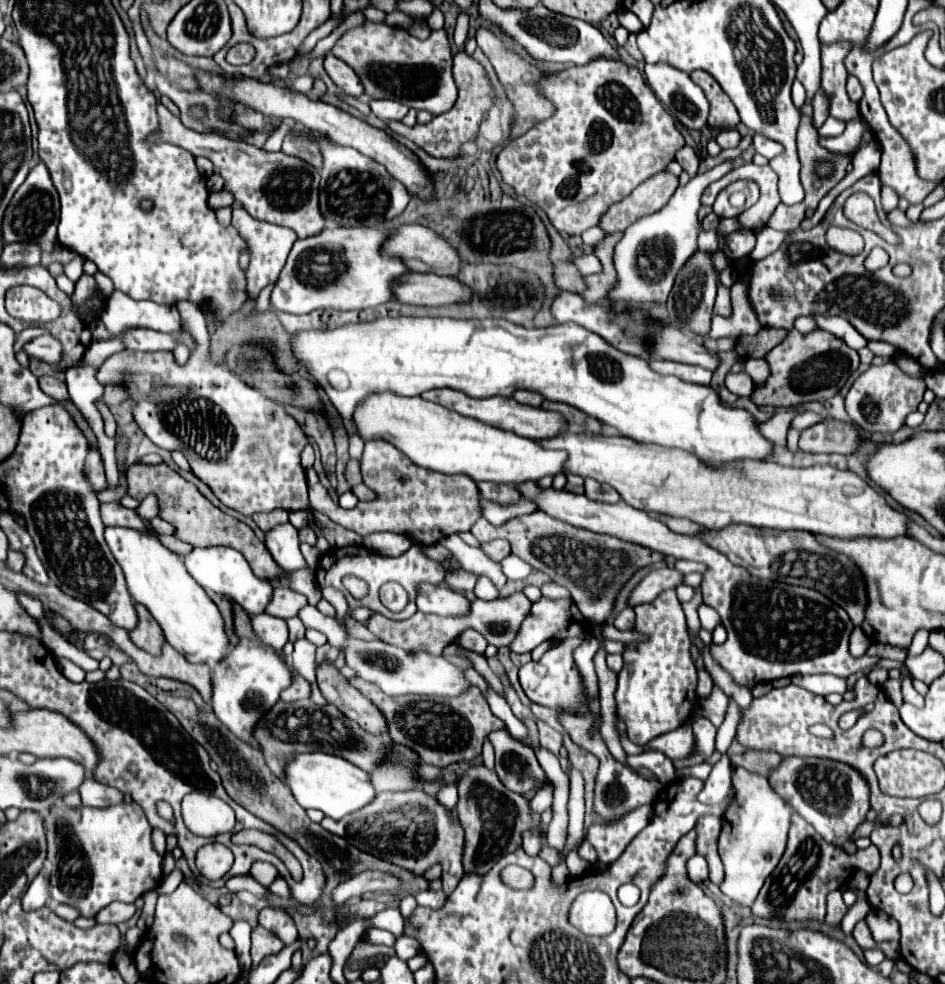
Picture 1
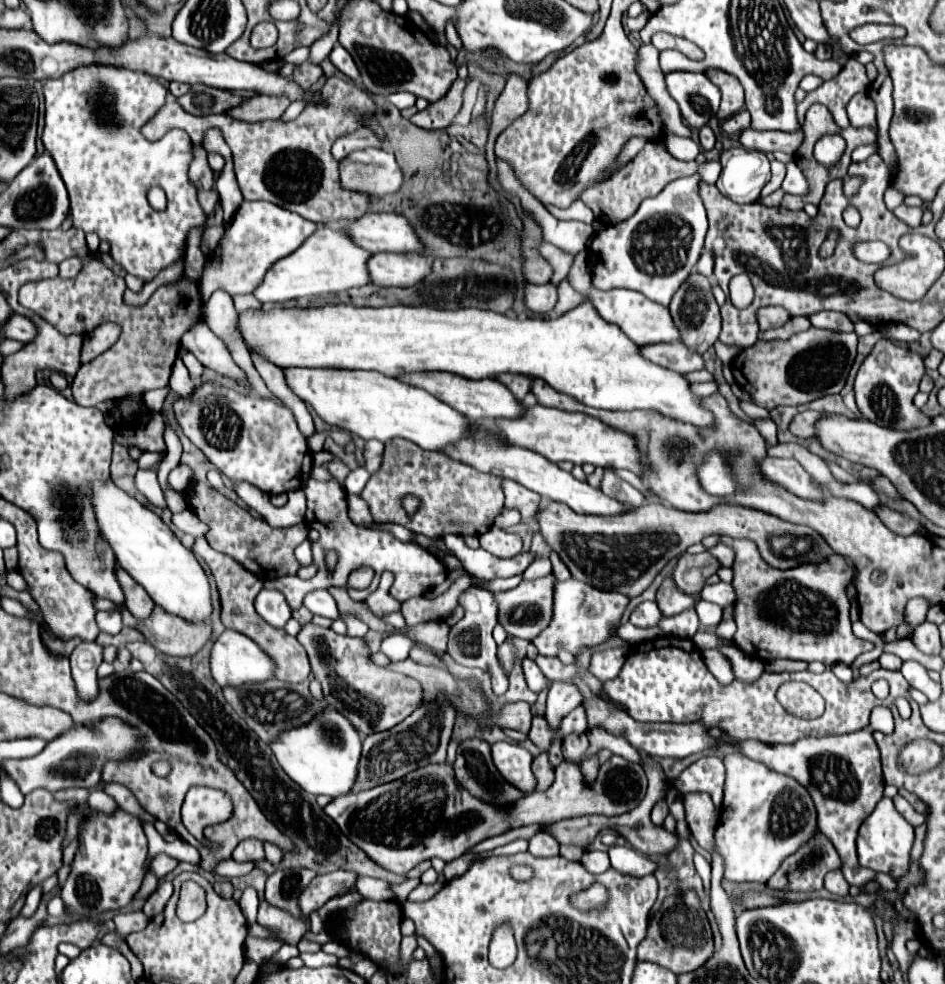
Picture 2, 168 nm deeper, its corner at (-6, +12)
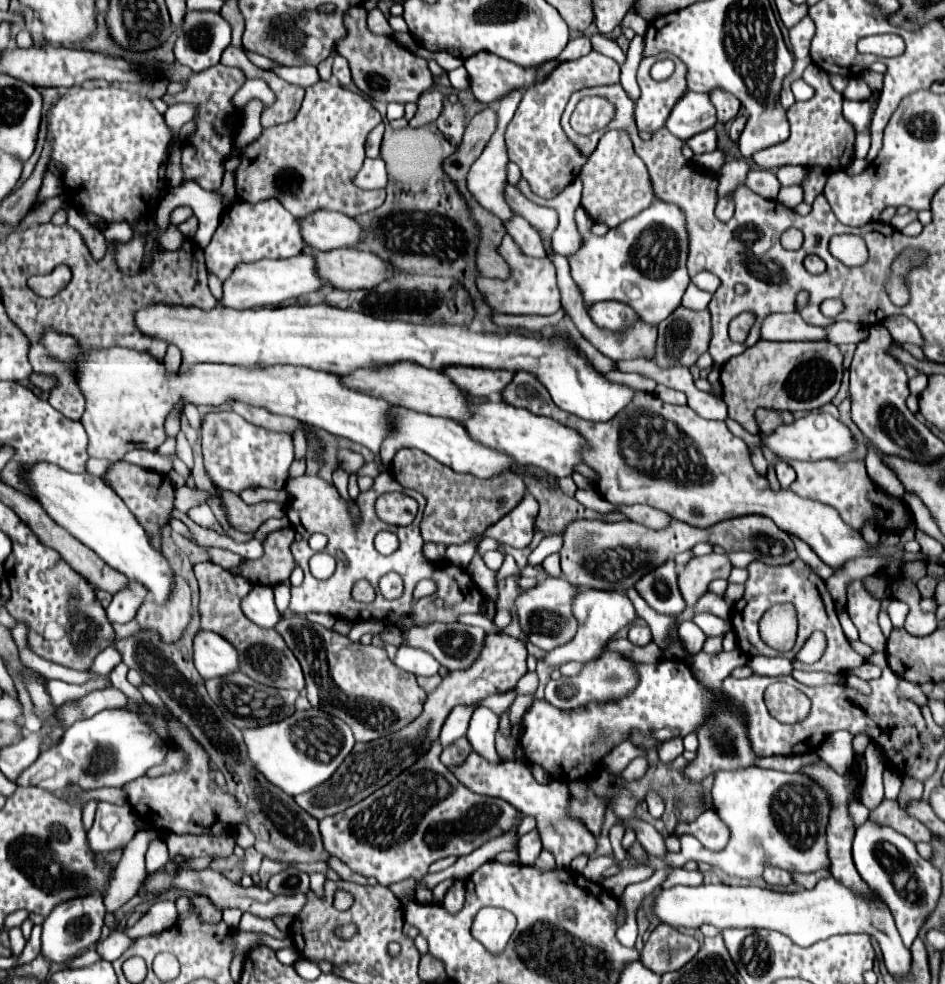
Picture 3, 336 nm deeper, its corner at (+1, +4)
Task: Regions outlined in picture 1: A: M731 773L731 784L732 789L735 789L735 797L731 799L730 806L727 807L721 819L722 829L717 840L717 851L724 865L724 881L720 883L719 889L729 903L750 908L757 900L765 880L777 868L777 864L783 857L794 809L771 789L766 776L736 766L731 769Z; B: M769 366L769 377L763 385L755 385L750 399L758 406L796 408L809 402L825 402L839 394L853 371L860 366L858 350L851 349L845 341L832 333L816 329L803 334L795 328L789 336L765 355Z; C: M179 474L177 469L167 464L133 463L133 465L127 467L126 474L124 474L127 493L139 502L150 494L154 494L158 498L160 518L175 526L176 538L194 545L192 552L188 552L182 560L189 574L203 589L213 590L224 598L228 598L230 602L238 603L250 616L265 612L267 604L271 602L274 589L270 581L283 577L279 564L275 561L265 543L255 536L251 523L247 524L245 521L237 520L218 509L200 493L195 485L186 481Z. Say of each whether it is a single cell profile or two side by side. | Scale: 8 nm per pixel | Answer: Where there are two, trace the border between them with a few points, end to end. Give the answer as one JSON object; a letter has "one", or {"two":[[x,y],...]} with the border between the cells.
{"A":"one","B":"one","C":{"two":[[194,548],[231,546],[242,556],[255,575],[269,582]]}}

